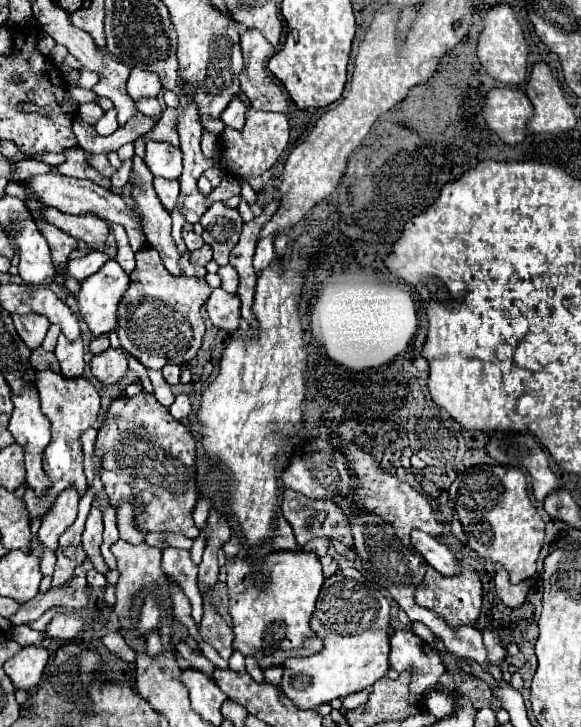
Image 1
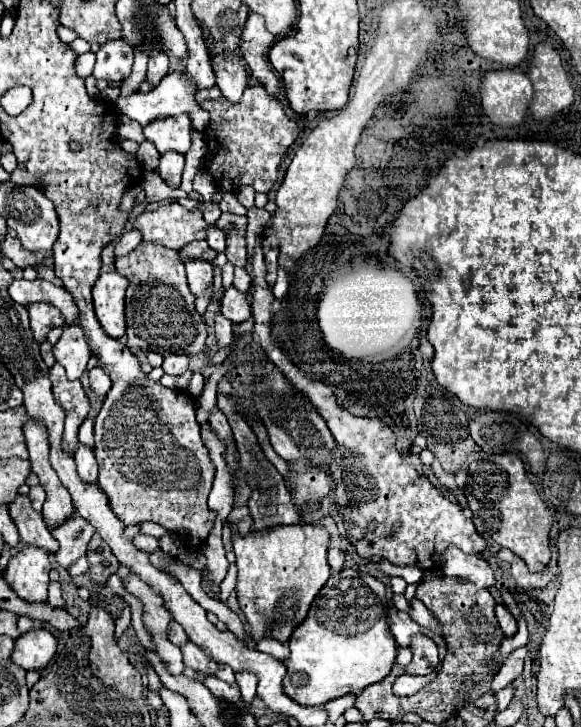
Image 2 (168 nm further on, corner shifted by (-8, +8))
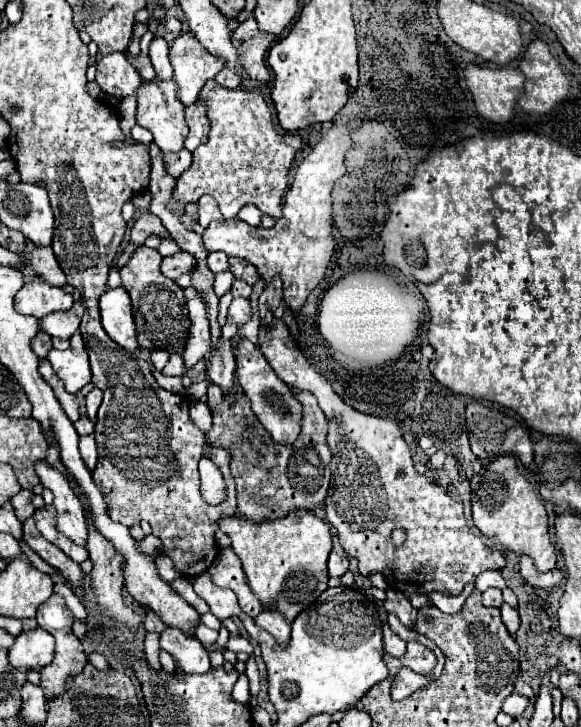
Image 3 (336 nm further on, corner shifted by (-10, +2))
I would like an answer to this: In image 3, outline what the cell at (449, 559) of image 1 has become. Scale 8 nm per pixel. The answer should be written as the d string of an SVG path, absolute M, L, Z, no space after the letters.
M486 589L482 593L482 605L486 607L502 607L502 591L500 589Z

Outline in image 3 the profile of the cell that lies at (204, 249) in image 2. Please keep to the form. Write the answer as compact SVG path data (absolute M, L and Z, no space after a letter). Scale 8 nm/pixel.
M178 251L162 259L162 273L168 279L178 279L182 273L190 273L192 267L194 267L194 257L186 255L184 251Z

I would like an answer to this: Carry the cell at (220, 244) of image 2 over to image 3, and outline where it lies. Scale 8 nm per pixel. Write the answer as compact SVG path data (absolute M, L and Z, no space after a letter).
M210 253L208 255L208 267L212 273L222 273L226 271L230 265L228 265L228 257L224 253Z

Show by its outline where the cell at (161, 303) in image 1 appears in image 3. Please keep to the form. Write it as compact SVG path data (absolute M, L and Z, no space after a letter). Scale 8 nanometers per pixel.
M138 247L126 267L120 269L122 287L128 291L134 307L134 321L138 329L140 349L156 351L164 349L168 353L182 353L186 345L186 335L190 329L190 317L186 309L184 291L172 281L166 279L160 271L162 255L156 249Z

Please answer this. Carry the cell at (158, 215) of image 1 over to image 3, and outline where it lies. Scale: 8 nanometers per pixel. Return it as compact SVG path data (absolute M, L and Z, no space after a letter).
M194 295L188 301L188 315L190 315L190 337L186 341L182 355L186 373L194 369L198 361L206 359L210 351L210 327L206 319L206 303L198 295Z

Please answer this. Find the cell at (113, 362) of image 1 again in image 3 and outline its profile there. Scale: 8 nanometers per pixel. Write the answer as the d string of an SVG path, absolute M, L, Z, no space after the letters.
M92 389L88 395L86 395L86 409L88 409L88 417L92 421L96 421L96 411L102 403L102 391L100 389Z

